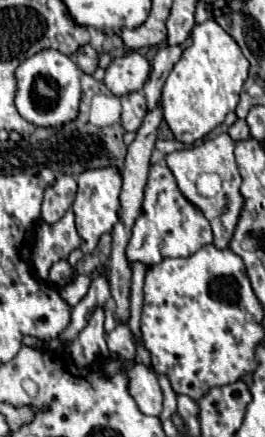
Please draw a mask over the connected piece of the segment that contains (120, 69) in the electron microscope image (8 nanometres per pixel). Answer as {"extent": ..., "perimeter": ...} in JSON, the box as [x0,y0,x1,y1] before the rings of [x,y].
{"extent":[105,52,149,96],"perimeter":[[[131,52],[127,56],[117,56],[105,70],[105,86],[115,94],[123,96],[135,90],[141,90],[145,80],[149,78],[149,62],[139,52]]]}

